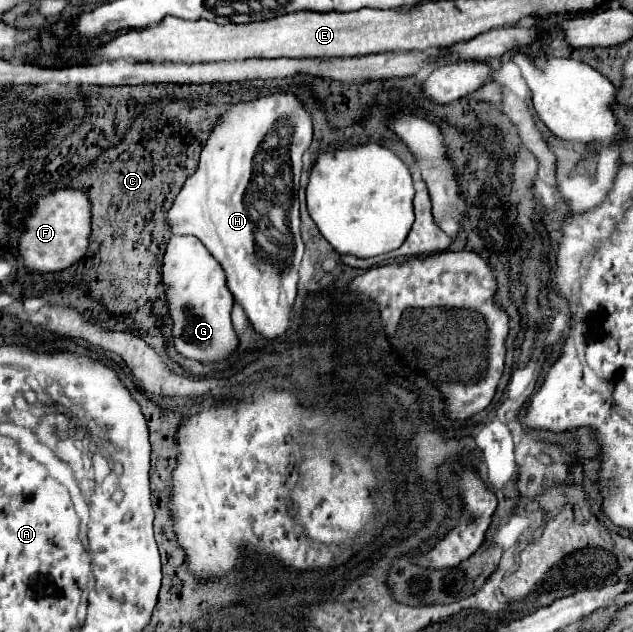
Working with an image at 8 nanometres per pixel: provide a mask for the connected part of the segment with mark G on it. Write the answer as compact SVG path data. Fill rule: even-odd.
M172 236L164 250L162 286L166 308L172 320L172 342L180 356L202 364L220 364L238 348L238 338L232 328L230 312L234 298L226 288L224 270L208 254L196 236Z

